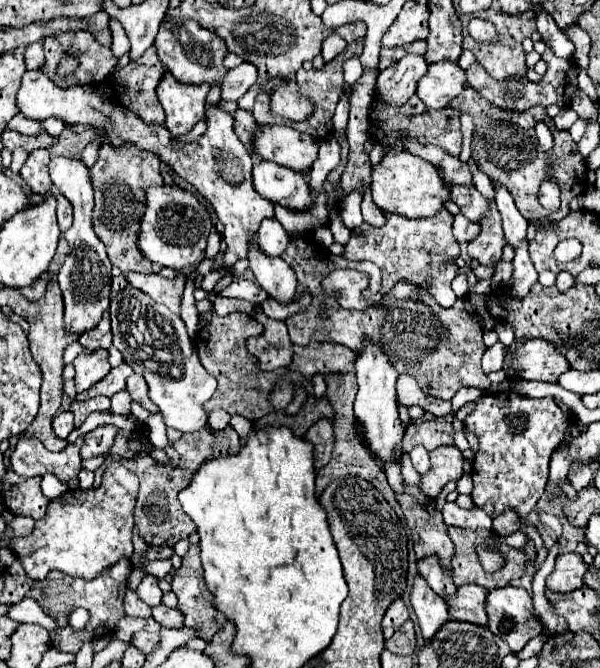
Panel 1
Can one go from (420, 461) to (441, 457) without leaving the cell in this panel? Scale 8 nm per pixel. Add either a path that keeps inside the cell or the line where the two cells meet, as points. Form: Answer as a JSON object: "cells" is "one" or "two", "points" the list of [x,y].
{"cells":"two","points":[[421,475],[424,475],[431,468],[429,451]]}

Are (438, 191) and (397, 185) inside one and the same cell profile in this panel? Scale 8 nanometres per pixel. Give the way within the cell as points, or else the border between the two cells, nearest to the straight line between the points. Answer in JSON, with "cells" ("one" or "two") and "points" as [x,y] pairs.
{"cells":"one","points":[[399,184]]}

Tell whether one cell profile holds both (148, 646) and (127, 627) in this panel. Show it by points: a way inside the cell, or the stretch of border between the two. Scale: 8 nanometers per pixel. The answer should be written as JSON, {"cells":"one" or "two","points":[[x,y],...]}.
{"cells":"two","points":[[131,642],[132,638],[134,637],[134,634],[137,634],[141,631],[146,631],[149,633],[159,633]]}

